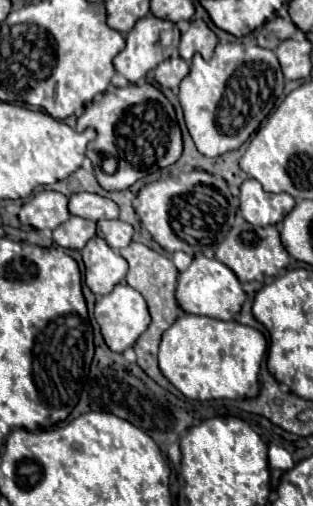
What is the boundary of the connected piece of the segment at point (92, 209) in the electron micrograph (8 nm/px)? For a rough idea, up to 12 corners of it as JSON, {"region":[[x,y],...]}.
{"region":[[75,193],[71,215],[99,221],[119,219],[115,201]]}

